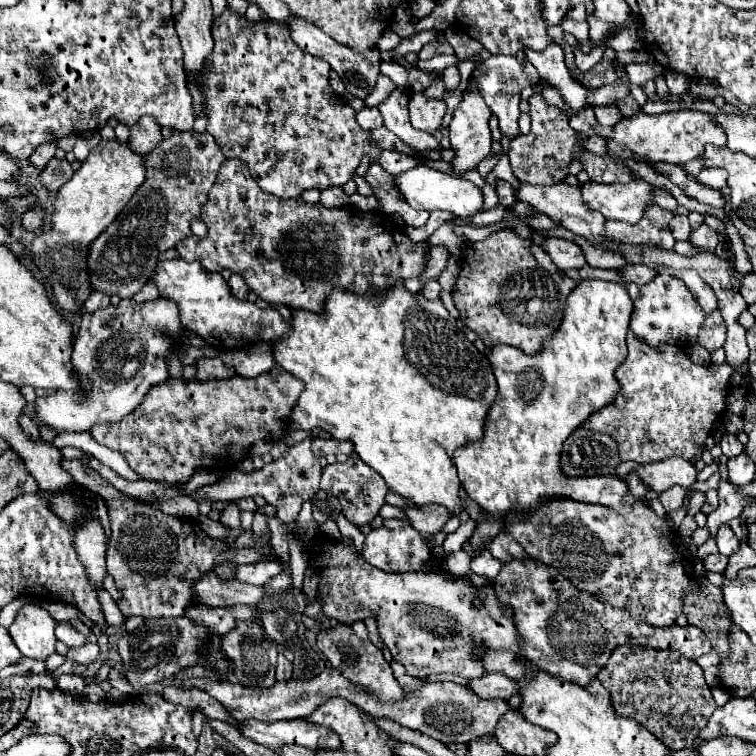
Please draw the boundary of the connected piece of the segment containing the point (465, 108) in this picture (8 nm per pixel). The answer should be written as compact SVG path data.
M468 81L466 91L462 91L462 101L454 109L452 121L448 125L448 129L450 129L450 143L452 143L452 149L456 151L456 159L452 161L452 167L454 167L456 173L464 173L468 169L474 169L484 157L490 155L490 143L492 143L492 139L490 139L490 127L488 127L490 115L492 115L490 107L478 95L476 85L472 85Z

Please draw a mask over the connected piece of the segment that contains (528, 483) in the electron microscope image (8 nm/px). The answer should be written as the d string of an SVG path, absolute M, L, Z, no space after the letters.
M580 281L574 293L566 301L564 321L554 333L552 339L544 343L540 355L526 355L516 347L496 345L490 353L490 365L494 369L498 381L498 397L488 413L486 433L480 441L468 443L454 453L454 463L458 469L458 477L466 495L476 501L482 509L482 521L476 523L476 529L470 537L470 545L484 547L498 533L506 531L508 513L534 513L544 505L550 505L554 499L574 499L586 503L602 503L618 513L628 513L636 499L644 499L650 489L640 481L640 477L630 471L624 481L612 475L606 477L568 477L562 471L562 445L570 437L574 429L578 429L590 415L610 405L620 391L620 383L614 373L616 367L626 359L626 333L630 323L632 299L626 293L622 283L612 281Z

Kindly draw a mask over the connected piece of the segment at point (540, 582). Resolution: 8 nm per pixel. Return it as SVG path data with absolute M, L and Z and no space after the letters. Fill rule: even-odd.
M528 559L520 565L524 571L519 571L519 561L503 564L500 575L494 581L494 589L500 601L514 609L514 623L522 637L522 655L552 677L576 685L588 685L618 645L668 649L678 651L688 659L698 659L712 649L706 635L692 625L672 625L670 629L642 625L642 621L634 621L626 611L614 609L590 593L582 593L566 581L566 577L558 575L553 567L542 565L536 559ZM534 565L537 565L535 569Z

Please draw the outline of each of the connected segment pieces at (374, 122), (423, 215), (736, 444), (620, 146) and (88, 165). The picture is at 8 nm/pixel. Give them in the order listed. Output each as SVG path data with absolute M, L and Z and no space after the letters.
M364 107L364 109L360 109L358 113L356 113L356 121L358 121L358 125L362 127L362 129L378 129L378 127L382 127L382 113L378 111L378 107Z
M372 163L368 167L366 181L372 185L376 197L380 199L380 207L384 213L388 213L388 215L398 213L410 227L422 227L428 221L430 213L412 209L396 187L396 175L382 169L380 163Z
M730 433L722 437L720 447L722 447L722 451L724 451L726 457L736 457L736 455L740 455L744 451L744 445L740 443L736 435Z
M670 111L660 115L636 113L634 117L624 117L614 125L614 133L606 139L608 151L614 159L634 159L634 161L666 161L666 163L686 163L702 157L704 145L726 147L724 129L708 115L700 111Z
M110 139L100 141L72 179L60 187L54 203L52 225L32 241L28 257L30 265L38 269L36 277L46 283L58 309L66 313L80 313L84 309L84 301L92 291L86 271L86 247L126 207L136 189L144 183L144 177L146 165L142 155L134 153L128 141L118 143L118 139Z

